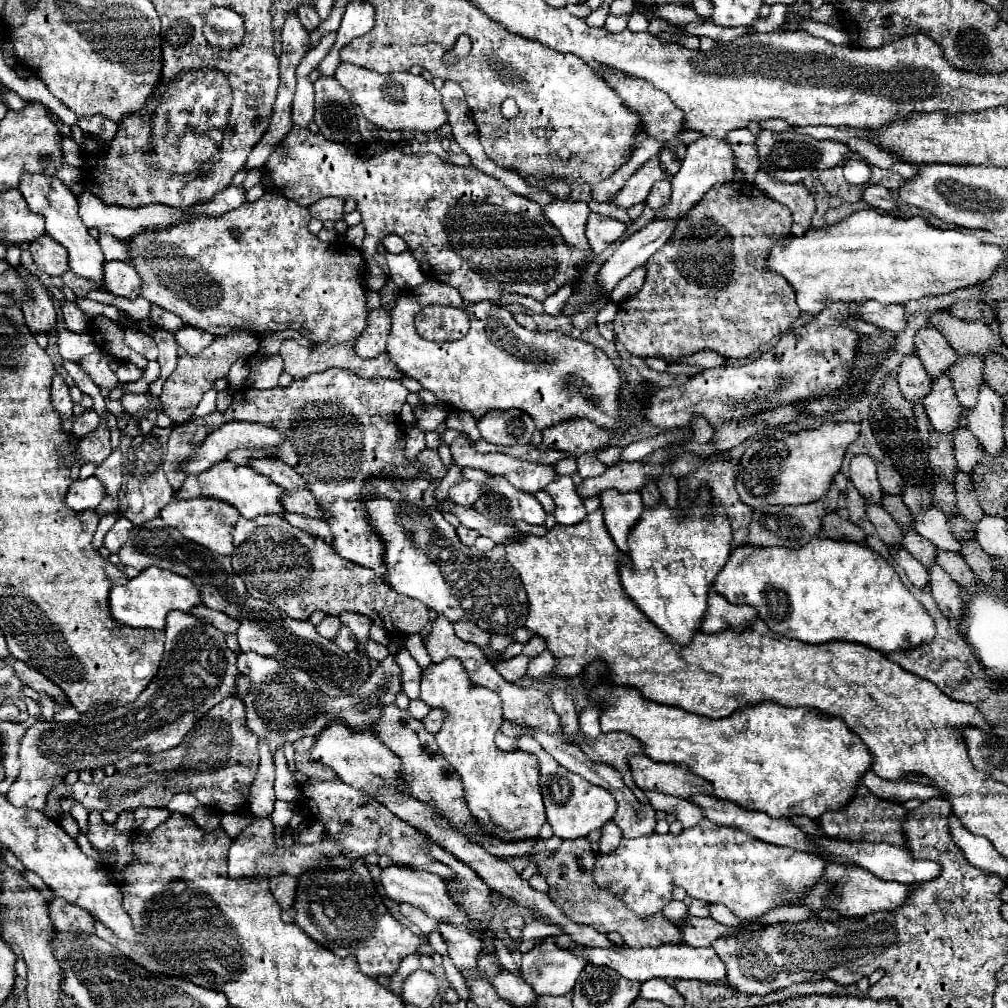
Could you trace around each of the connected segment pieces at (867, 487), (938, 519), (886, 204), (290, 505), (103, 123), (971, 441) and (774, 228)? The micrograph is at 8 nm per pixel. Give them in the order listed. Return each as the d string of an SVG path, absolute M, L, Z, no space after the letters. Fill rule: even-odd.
M852 455L848 471L850 471L848 477L860 491L860 495L870 499L870 503L880 503L882 487L876 475L876 461L870 455Z
M934 505L922 509L920 513L914 515L914 529L930 539L936 547L946 549L946 551L960 551L958 541L952 537L948 529L948 517Z
M866 185L864 191L862 191L862 201L866 201L868 205L872 207L878 207L878 209L884 209L884 211L892 211L896 209L896 199L892 195L892 191L888 191L886 187L882 185Z
M296 489L294 493L292 491L286 491L280 497L280 501L282 501L282 507L286 511L300 513L300 515L308 515L308 517L318 517L318 519L324 517L324 513L316 505L314 495L308 489Z
M92 115L92 117L80 117L78 119L78 127L84 133L94 133L100 135L104 141L112 141L118 125L114 125L114 121L110 121L108 117L102 115Z
M956 427L952 431L952 437L954 437L954 457L958 461L958 469L970 473L970 469L974 469L974 465L982 459L984 449L968 427Z
M730 181L730 183L714 185L714 189L710 189L694 207L688 209L686 217L682 217L678 221L678 227L676 227L674 235L664 243L664 247L658 249L646 261L646 281L644 281L642 289L636 295L624 299L618 305L618 313L616 313L614 321L612 321L616 337L624 343L628 353L638 355L638 357L660 357L664 361L678 359L682 355L692 355L692 353L698 353L698 351L704 351L704 349L712 349L718 355L722 355L724 359L746 359L746 357L750 357L754 351L758 351L760 345L764 345L764 343L772 341L776 335L784 333L798 319L801 312L798 309L798 305L796 305L796 301L794 301L794 289L790 289L786 285L786 279L784 277L776 277L776 273L766 273L766 269L762 269L762 257L766 255L766 249L772 249L776 239L780 239L782 235L790 233L790 227L792 227L790 209L780 205L780 203L776 203L776 201L772 201L754 183Z

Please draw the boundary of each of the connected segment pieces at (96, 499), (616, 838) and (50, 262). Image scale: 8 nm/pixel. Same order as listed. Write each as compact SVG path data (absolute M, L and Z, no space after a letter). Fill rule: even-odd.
M90 477L86 481L74 481L64 497L64 503L72 511L96 509L100 501L102 501L102 485L98 485L96 477Z
M606 823L602 827L602 837L600 837L600 853L602 855L610 855L622 841L622 831L616 823Z
M50 235L38 237L38 241L30 243L30 253L34 259L34 265L38 271L46 275L62 275L68 269L68 257L66 247L54 241Z

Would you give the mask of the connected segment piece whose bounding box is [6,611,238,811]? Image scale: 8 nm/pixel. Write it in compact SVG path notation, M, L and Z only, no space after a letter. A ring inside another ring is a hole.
M170 611L166 617L166 651L158 675L130 705L106 715L82 717L74 723L36 721L20 739L20 773L8 791L8 801L42 811L48 793L68 771L102 769L134 751L162 753L176 747L194 723L224 697L236 695L236 653L224 643L224 633L190 613Z

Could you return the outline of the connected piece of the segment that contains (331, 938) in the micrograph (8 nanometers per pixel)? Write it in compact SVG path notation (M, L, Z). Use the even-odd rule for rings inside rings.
M328 857L298 879L300 883L294 901L296 925L338 957L354 955L362 973L370 977L382 973L392 975L402 957L418 951L420 937L390 917L376 893L364 859L350 861L348 857Z

